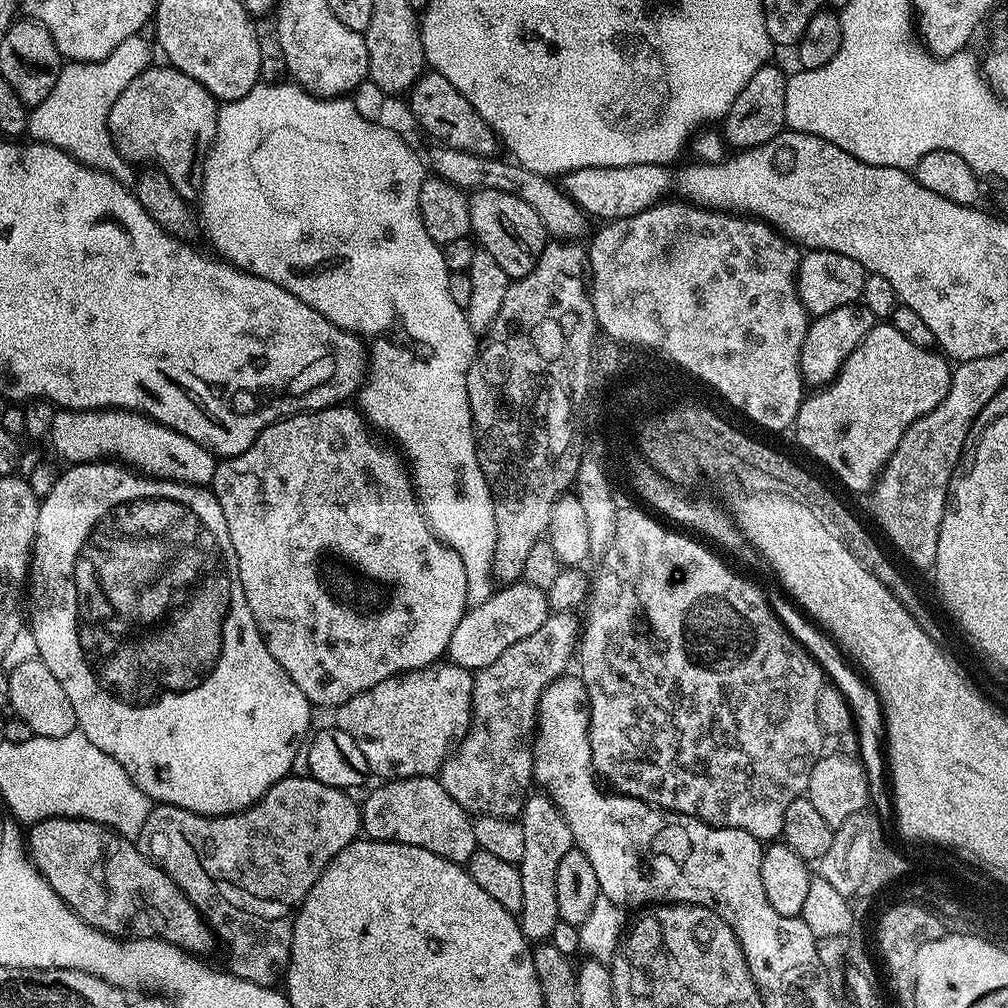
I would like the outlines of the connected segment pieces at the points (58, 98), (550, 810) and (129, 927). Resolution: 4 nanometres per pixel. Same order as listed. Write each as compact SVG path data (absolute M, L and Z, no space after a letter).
M140 34L126 38L126 42L106 58L89 64L65 63L58 74L58 82L54 82L54 90L31 109L27 135L33 141L54 145L86 166L110 174L122 185L131 185L133 165L120 155L112 141L108 119L114 102L118 102L118 94L122 94L132 79L153 63L153 45L148 45L144 38Z
M547 794L529 795L520 811L519 822L522 834L528 836L528 849L522 853L520 877L522 878L522 910L518 914L520 929L529 942L544 942L549 939L554 926L559 922L558 914L558 862L574 845L570 826L556 808L556 803Z
M51 816L45 820L37 820L35 824L27 829L26 847L32 864L40 871L42 878L46 878L46 882L54 890L54 894L58 894L58 898L62 898L64 905L67 906L75 916L85 920L91 928L98 928L101 932L107 932L109 934L132 933L146 940L165 940L166 943L174 944L177 948L182 948L189 954L204 954L200 952L208 952L211 950L212 944L214 945L214 933L212 929L208 927L208 923L206 923L203 916L200 915L200 911L190 902L190 898L186 898L186 894L183 890L181 890L153 860L149 860L133 841L118 835L117 832L111 832L109 828L104 828L101 824L95 824L89 820L79 820L78 818L70 818L69 816Z

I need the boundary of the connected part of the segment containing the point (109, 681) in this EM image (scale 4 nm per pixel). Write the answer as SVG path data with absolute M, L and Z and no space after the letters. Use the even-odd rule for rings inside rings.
M116 462L74 464L65 469L65 472L63 469L57 475L54 490L50 490L50 494L46 494L40 500L36 543L30 561L30 627L36 643L36 656L43 664L50 666L50 674L54 674L54 678L58 678L58 682L62 682L62 690L70 697L70 706L74 706L77 729L84 732L86 738L90 738L90 742L94 742L94 746L98 746L98 750L110 754L110 758L119 762L126 770L126 774L130 774L130 778L136 783L138 790L145 792L153 802L173 804L203 816L225 816L231 812L246 810L251 804L259 802L266 794L266 790L270 790L270 786L274 786L293 771L292 763L295 762L299 752L301 755L302 745L309 735L308 727L312 724L314 708L308 703L306 694L302 694L302 690L298 690L298 686L294 686L294 678L290 678L290 674L286 674L286 670L282 670L282 666L278 666L278 662L274 662L274 654L270 654L270 650L266 650L266 642L254 622L254 614L250 614L250 606L246 606L246 594L242 590L242 582L238 578L238 558L234 558L234 546L230 546L230 530L226 530L226 514L222 510L218 498L207 487L185 484L178 480L162 480L147 474L137 474Z

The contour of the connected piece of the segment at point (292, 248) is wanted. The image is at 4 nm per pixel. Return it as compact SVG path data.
M260 82L242 98L221 103L216 113L216 137L208 155L204 157L204 185L200 191L198 207L204 215L204 228L208 231L213 246L217 248L215 251L228 263L236 268L243 268L258 278L266 278L282 286L282 290L294 294L294 298L318 310L318 314L334 322L334 326L354 332L361 338L367 337L367 332L372 335L370 363L367 365L364 382L358 393L359 411L377 433L385 432L386 435L396 439L395 447L403 453L410 465L412 486L416 490L416 499L420 501L420 509L424 511L424 521L431 526L432 533L443 544L453 548L458 558L462 560L468 579L468 602L469 605L475 606L489 600L494 591L492 559L496 532L495 506L491 488L478 462L470 400L467 397L467 372L471 368L472 360L477 356L478 333L470 326L467 311L457 306L450 298L450 278L443 247L434 243L430 234L426 234L426 226L422 222L420 191L422 182L426 179L425 161L423 159L420 161L412 153L412 148L406 144L408 142L405 137L380 128L375 119L368 117L367 120L350 101L348 98L314 96L292 82L287 84Z

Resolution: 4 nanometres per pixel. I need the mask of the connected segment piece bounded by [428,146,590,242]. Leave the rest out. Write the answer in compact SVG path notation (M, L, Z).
M436 146L428 157L431 171L440 179L450 181L457 188L465 192L473 192L480 188L496 189L508 195L519 196L538 214L544 224L545 233L557 240L579 241L580 236L587 237L590 217L583 212L575 202L568 197L553 181L546 176L538 175L534 171L526 170L523 165L512 160L500 160L501 157L474 155L472 152L458 151L453 148Z

